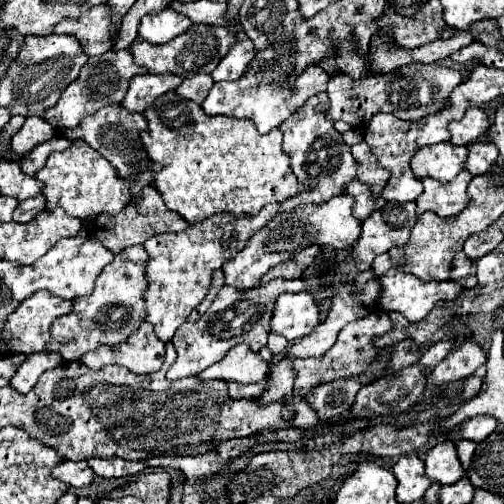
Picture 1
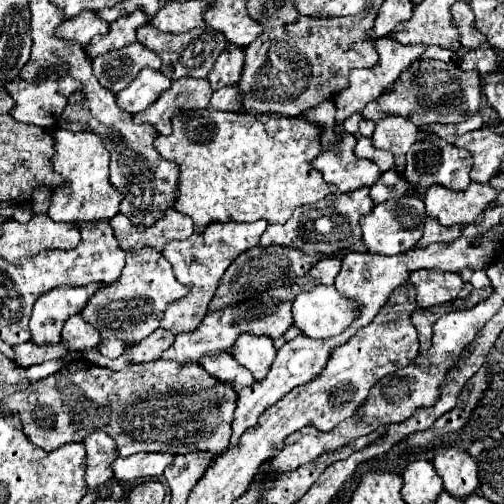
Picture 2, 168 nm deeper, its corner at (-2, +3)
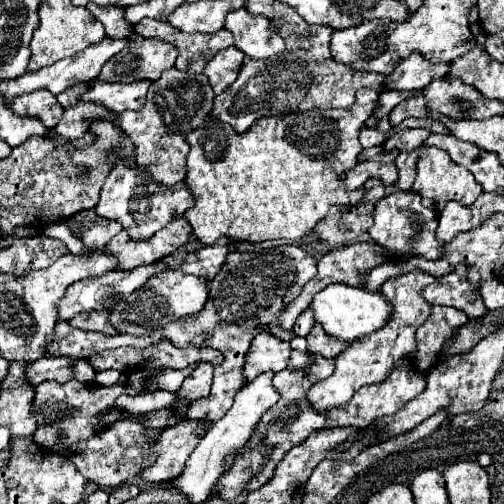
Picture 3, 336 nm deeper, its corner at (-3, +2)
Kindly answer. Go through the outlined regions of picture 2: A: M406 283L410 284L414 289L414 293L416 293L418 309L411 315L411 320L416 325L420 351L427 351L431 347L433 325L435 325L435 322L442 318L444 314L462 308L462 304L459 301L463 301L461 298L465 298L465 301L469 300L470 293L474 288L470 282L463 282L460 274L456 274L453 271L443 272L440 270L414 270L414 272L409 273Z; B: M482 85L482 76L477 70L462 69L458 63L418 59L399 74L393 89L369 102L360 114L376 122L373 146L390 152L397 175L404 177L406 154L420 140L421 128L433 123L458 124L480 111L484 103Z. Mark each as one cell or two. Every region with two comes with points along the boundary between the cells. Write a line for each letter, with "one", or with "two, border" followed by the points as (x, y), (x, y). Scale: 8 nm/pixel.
A: two, border (458, 301), (452, 300), (418, 309)
B: two, border (376, 122), (385, 114), (397, 113), (420, 128)

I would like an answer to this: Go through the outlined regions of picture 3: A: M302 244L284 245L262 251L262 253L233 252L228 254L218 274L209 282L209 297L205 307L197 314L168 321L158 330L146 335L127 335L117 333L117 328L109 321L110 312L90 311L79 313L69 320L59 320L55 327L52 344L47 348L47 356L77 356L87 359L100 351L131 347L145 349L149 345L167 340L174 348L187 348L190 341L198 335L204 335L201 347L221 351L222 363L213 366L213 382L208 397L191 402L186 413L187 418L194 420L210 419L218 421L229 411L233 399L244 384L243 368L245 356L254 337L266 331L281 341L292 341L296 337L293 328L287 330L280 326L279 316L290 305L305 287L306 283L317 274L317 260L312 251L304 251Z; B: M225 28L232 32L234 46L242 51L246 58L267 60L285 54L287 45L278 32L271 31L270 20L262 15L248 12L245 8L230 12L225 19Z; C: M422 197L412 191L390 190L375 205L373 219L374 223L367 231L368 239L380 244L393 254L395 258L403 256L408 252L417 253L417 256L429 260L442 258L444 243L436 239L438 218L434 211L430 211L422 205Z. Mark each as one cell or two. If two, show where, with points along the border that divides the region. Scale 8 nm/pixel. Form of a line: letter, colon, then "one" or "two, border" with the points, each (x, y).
A: two, border (69, 320), (68, 323), (70, 325), (81, 329), (100, 331), (107, 334), (116, 333)
B: one
C: one

